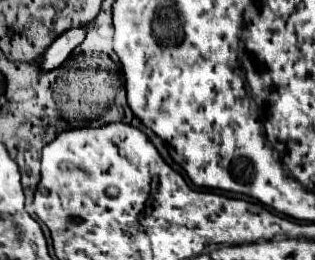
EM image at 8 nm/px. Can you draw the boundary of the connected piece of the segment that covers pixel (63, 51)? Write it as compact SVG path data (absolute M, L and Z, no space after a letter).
M71 29L63 37L57 37L57 41L53 41L51 47L45 51L41 67L45 71L59 67L71 55L71 51L85 39L85 33L87 33L87 29Z

